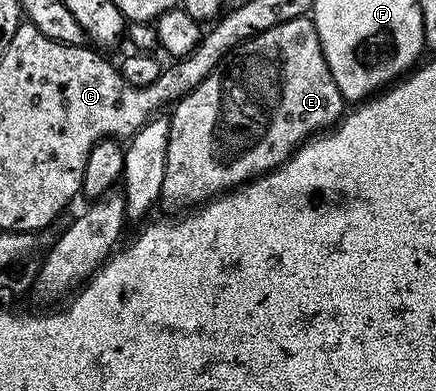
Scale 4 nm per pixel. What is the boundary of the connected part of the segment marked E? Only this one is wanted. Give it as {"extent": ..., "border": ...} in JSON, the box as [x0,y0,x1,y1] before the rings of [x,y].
{"extent":[162,17,346,208],"border":[[[306,17],[298,20],[286,20],[286,24],[278,24],[236,47],[231,55],[216,67],[213,74],[206,76],[206,80],[202,80],[202,84],[198,84],[198,88],[194,88],[194,92],[190,92],[186,97],[175,103],[172,112],[168,124],[170,140],[166,148],[166,176],[162,180],[162,198],[165,203],[168,201],[172,206],[196,208],[201,204],[211,202],[213,198],[221,194],[226,194],[230,190],[251,182],[253,178],[258,178],[261,174],[268,174],[271,170],[277,170],[309,138],[335,126],[346,113],[346,103],[342,92],[338,92],[338,84],[334,84],[330,64],[326,64],[326,56],[322,52],[322,40],[318,40],[316,25],[312,23],[311,17]]]}

